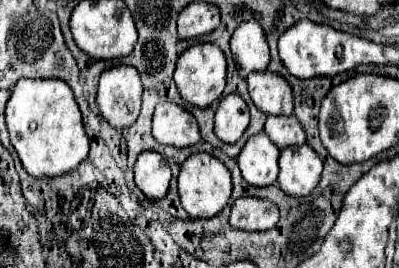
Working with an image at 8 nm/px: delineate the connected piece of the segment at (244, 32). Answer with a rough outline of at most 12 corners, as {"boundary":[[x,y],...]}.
{"boundary":[[256,20],[242,22],[230,48],[242,78],[268,68],[268,42]]}

